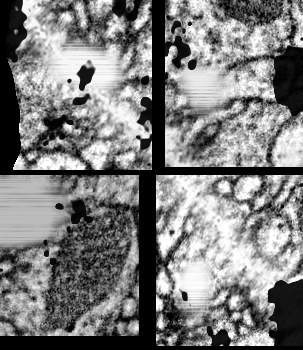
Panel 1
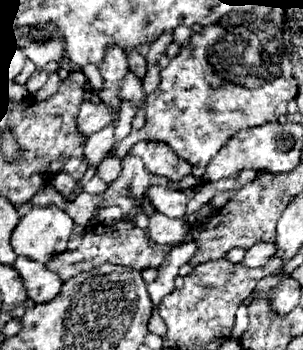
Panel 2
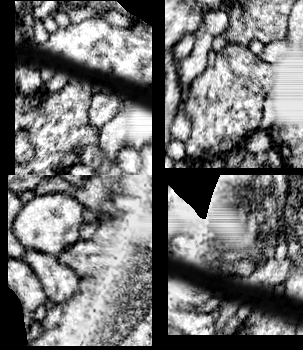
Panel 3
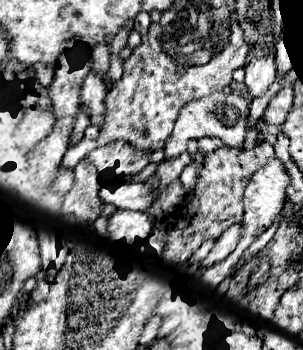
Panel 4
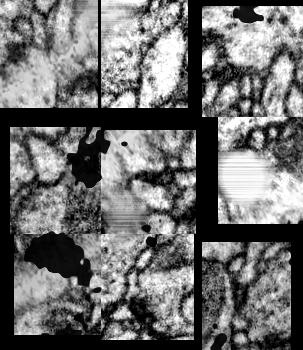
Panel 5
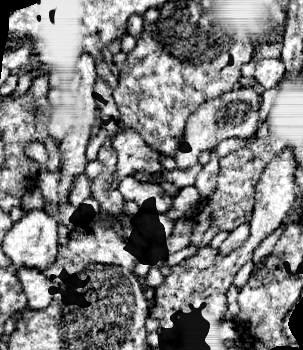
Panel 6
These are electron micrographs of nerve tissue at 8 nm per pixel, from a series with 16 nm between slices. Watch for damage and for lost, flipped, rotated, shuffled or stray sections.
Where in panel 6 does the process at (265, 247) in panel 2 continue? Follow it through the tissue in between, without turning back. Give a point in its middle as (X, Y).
(235, 239)

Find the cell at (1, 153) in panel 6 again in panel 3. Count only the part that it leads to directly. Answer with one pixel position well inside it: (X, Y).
(20, 152)

